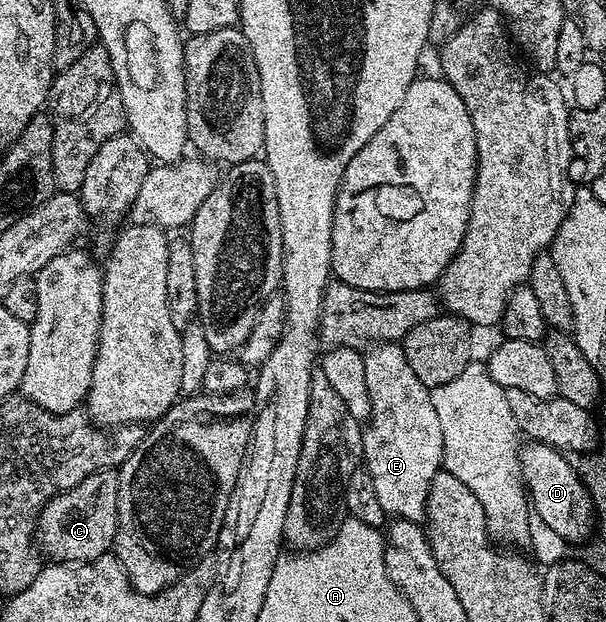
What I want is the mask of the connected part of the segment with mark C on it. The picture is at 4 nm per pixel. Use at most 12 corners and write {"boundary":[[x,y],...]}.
{"boundary":[[98,469],[48,499],[35,543],[55,563],[108,553],[118,472]]}

